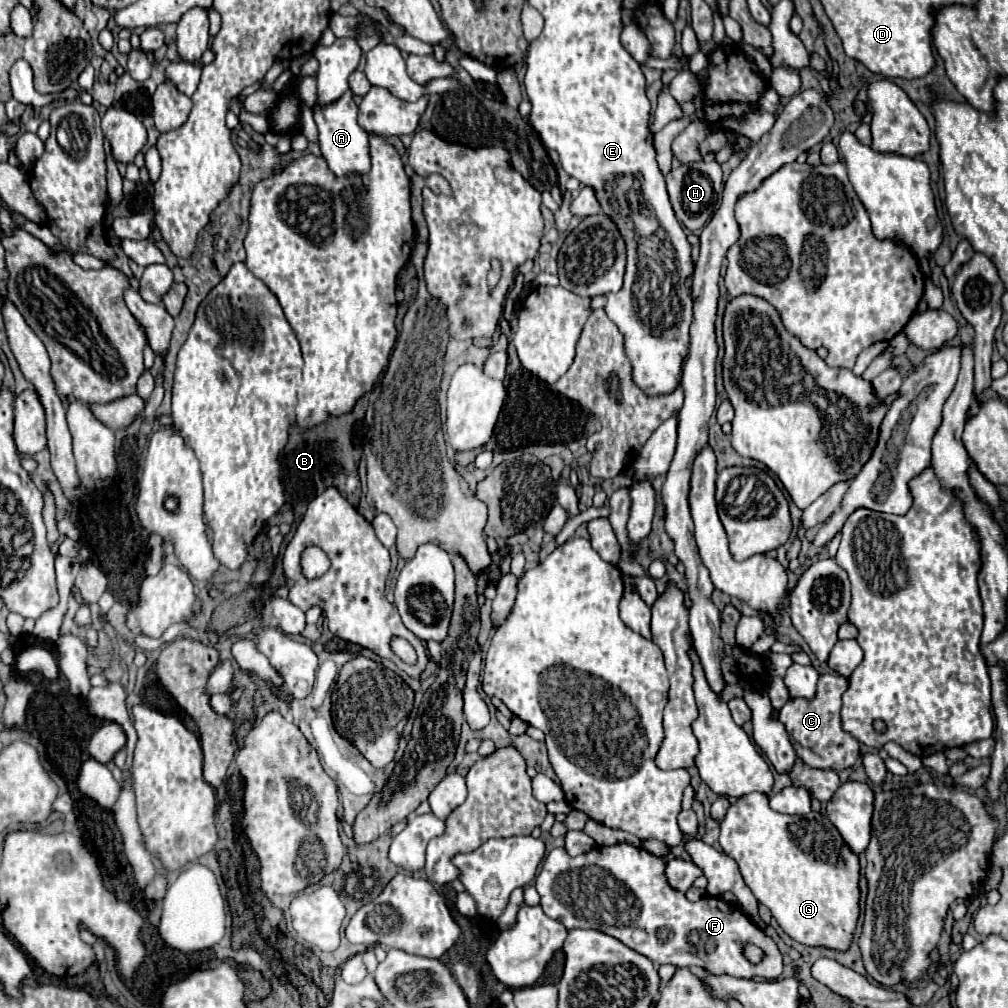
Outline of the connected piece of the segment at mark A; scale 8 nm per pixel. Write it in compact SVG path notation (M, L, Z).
M352 91L344 93L340 99L328 105L314 105L314 121L318 125L318 145L322 157L326 159L328 167L336 175L352 175L352 173L366 173L370 169L370 155L368 155L368 133L356 121L358 107L352 101Z

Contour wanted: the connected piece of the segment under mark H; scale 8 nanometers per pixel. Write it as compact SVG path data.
M698 161L698 163L688 163L688 165L680 165L676 169L672 169L666 177L666 185L668 185L668 195L670 195L670 203L674 207L676 217L690 229L702 229L706 225L706 221L712 217L720 193L724 189L724 181L722 181L722 169L716 161Z

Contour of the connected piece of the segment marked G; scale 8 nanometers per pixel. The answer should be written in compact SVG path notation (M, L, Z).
M748 793L728 807L728 813L720 823L718 841L722 851L738 863L744 883L750 887L758 903L770 909L784 933L808 947L850 949L860 915L860 861L826 815L814 811L800 817L782 815L770 809L764 793Z

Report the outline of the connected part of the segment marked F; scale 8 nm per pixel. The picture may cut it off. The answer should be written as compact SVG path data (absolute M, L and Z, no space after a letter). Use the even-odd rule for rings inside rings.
M618 843L610 847L594 847L584 855L568 857L564 849L552 849L546 857L538 877L536 889L540 895L540 905L544 913L552 919L560 919L566 929L598 929L606 935L616 937L626 947L638 951L640 955L648 957L650 961L662 965L672 963L676 967L700 967L710 973L728 973L734 977L760 977L760 979L776 979L782 973L782 955L778 945L760 929L756 923L748 921L744 913L736 905L724 903L720 897L702 897L700 901L692 903L684 897L684 893L672 889L666 881L666 863L664 859L648 853L642 847ZM744 945L760 945L764 949L764 961L752 965L744 957Z

